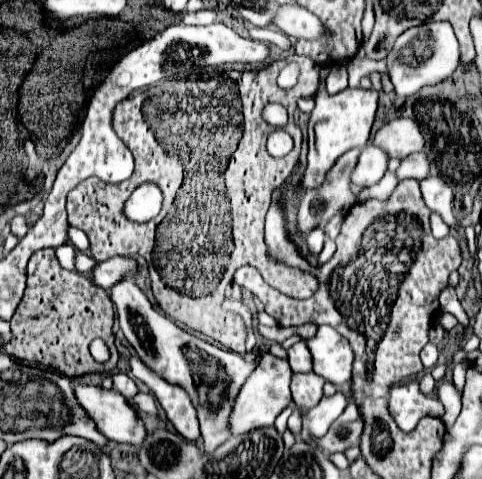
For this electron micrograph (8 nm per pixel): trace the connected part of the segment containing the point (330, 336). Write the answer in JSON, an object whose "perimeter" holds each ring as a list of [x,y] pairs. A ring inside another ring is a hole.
{"perimeter":[[[318,326],[316,334],[306,340],[312,354],[312,370],[334,386],[344,386],[352,378],[354,354],[344,336],[332,326]]]}

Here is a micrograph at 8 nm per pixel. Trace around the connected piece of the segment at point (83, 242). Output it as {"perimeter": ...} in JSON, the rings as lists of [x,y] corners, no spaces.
{"perimeter":[[[70,228],[70,242],[74,244],[74,248],[78,248],[82,252],[86,252],[90,248],[86,234],[82,230],[78,230],[78,228]]]}

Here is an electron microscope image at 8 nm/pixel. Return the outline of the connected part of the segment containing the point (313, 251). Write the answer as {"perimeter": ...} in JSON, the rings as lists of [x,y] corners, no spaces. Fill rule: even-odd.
{"perimeter":[[[315,228],[307,237],[307,246],[310,255],[318,255],[324,246],[325,234],[315,234]]]}

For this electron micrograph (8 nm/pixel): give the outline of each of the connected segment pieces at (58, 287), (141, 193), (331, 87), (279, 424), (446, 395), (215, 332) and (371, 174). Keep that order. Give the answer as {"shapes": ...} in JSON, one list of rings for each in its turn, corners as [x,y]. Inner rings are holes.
{"shapes":[[[[42,248],[32,254],[28,262],[26,292],[10,324],[12,340],[4,346],[4,350],[16,360],[52,368],[68,378],[110,374],[116,368],[118,352],[112,334],[114,308],[106,306],[106,290],[82,274],[64,270],[54,254],[54,248]],[[96,336],[102,338],[110,348],[110,358],[106,362],[96,362],[88,350]]],[[[156,184],[138,186],[124,204],[124,216],[132,222],[148,222],[162,208],[162,192]]],[[[332,64],[330,74],[328,74],[328,78],[326,78],[326,90],[328,90],[330,94],[336,94],[336,92],[342,92],[346,86],[348,86],[346,66],[344,66],[344,64]]],[[[292,402],[292,404],[288,404],[288,406],[278,414],[278,418],[276,418],[276,424],[274,424],[274,426],[276,426],[276,430],[278,430],[280,434],[286,430],[286,420],[288,420],[288,416],[290,416],[294,410],[296,410],[296,404]]],[[[444,380],[438,384],[438,400],[444,406],[444,416],[440,420],[446,428],[450,428],[460,414],[460,392],[456,390],[452,380]]],[[[226,262],[226,266],[222,268],[222,278],[218,282],[218,286],[206,294],[206,296],[200,296],[200,298],[192,298],[192,296],[186,296],[182,292],[176,292],[176,290],[154,290],[154,296],[160,304],[160,308],[174,320],[182,322],[186,328],[190,330],[196,330],[196,332],[202,332],[204,336],[220,342],[222,346],[230,348],[232,352],[246,352],[246,326],[242,322],[242,318],[234,312],[224,312],[222,310],[222,300],[224,300],[224,288],[228,286],[228,282],[232,280],[234,272],[240,268],[240,262]]],[[[366,144],[358,156],[356,170],[352,170],[352,184],[356,186],[372,186],[386,172],[388,154],[372,144]]]]}

